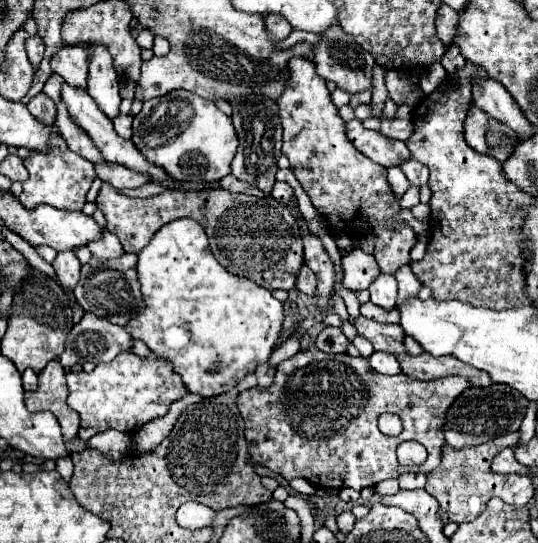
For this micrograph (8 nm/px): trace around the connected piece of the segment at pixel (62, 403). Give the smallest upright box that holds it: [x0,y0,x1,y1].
[24,360,80,442]

